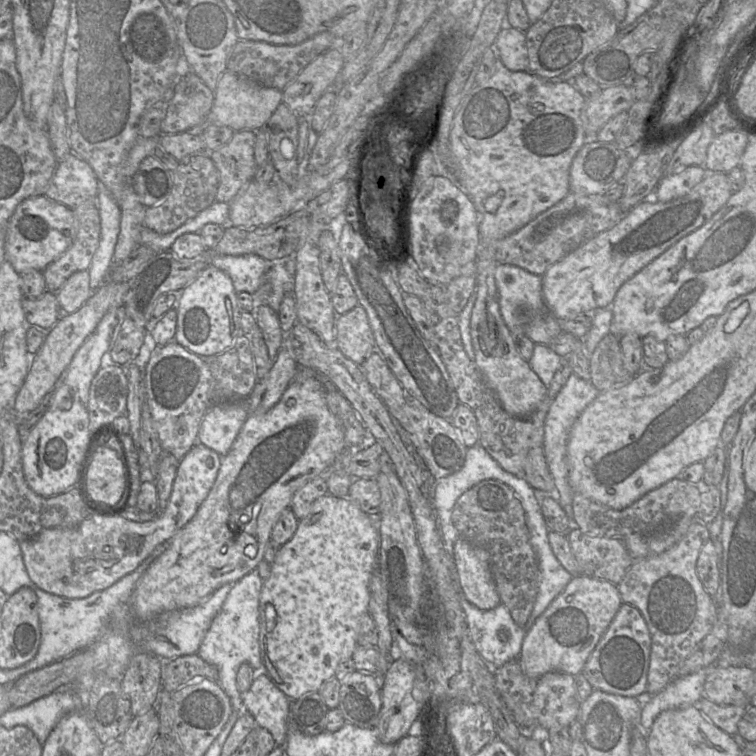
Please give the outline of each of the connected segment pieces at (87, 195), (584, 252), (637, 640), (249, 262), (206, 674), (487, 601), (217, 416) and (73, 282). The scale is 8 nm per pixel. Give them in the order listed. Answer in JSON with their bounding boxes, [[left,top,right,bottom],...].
[[45,153,99,208],[542,173,732,319],[581,603,651,697],[210,255,270,294],[161,653,218,693],[454,537,501,610],[198,398,249,456],[56,270,92,313]]

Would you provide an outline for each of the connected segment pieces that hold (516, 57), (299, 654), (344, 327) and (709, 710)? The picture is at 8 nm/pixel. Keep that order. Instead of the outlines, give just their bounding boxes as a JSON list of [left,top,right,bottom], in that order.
[[495,28,528,71],[259,494,379,700],[335,305,376,366],[697,696,747,735]]

